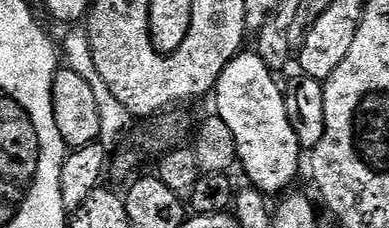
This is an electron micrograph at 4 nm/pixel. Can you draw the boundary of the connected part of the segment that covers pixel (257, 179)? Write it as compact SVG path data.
M240 52L230 60L215 84L216 115L225 121L235 142L240 169L255 189L268 196L288 191L299 172L303 149L289 123L284 91L258 53Z

